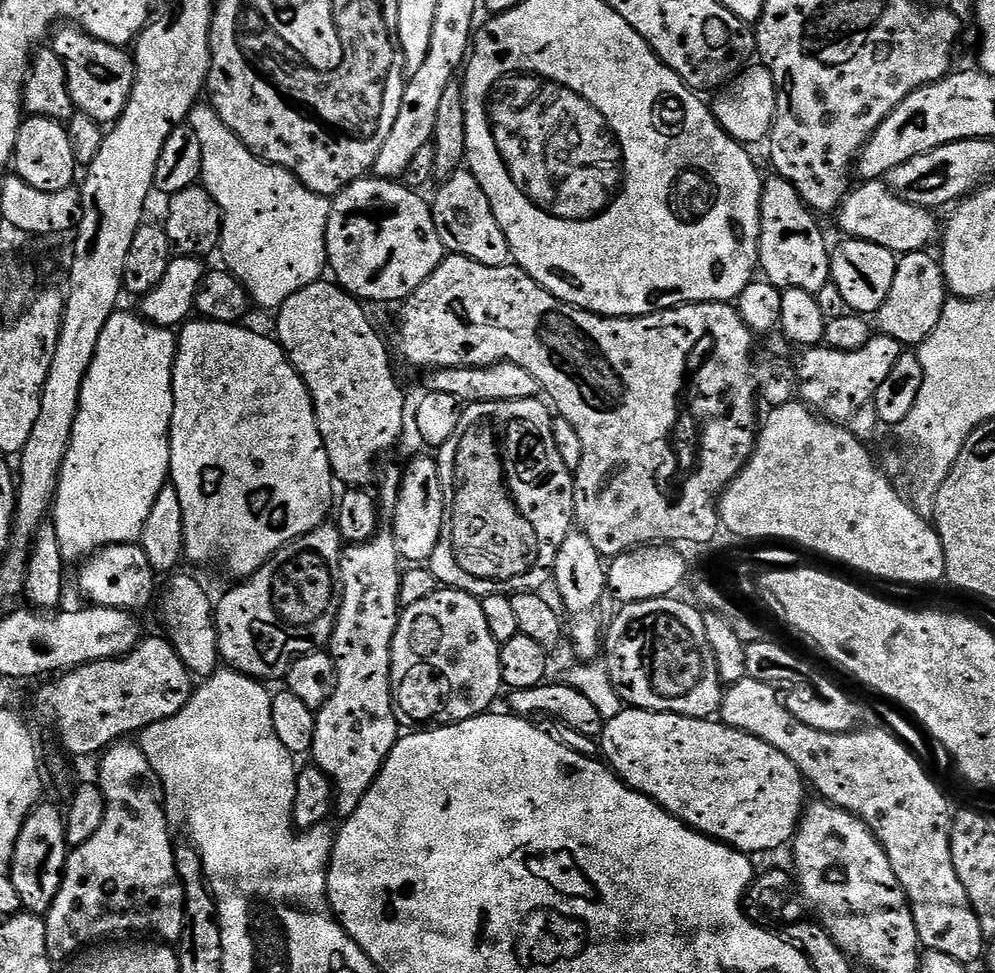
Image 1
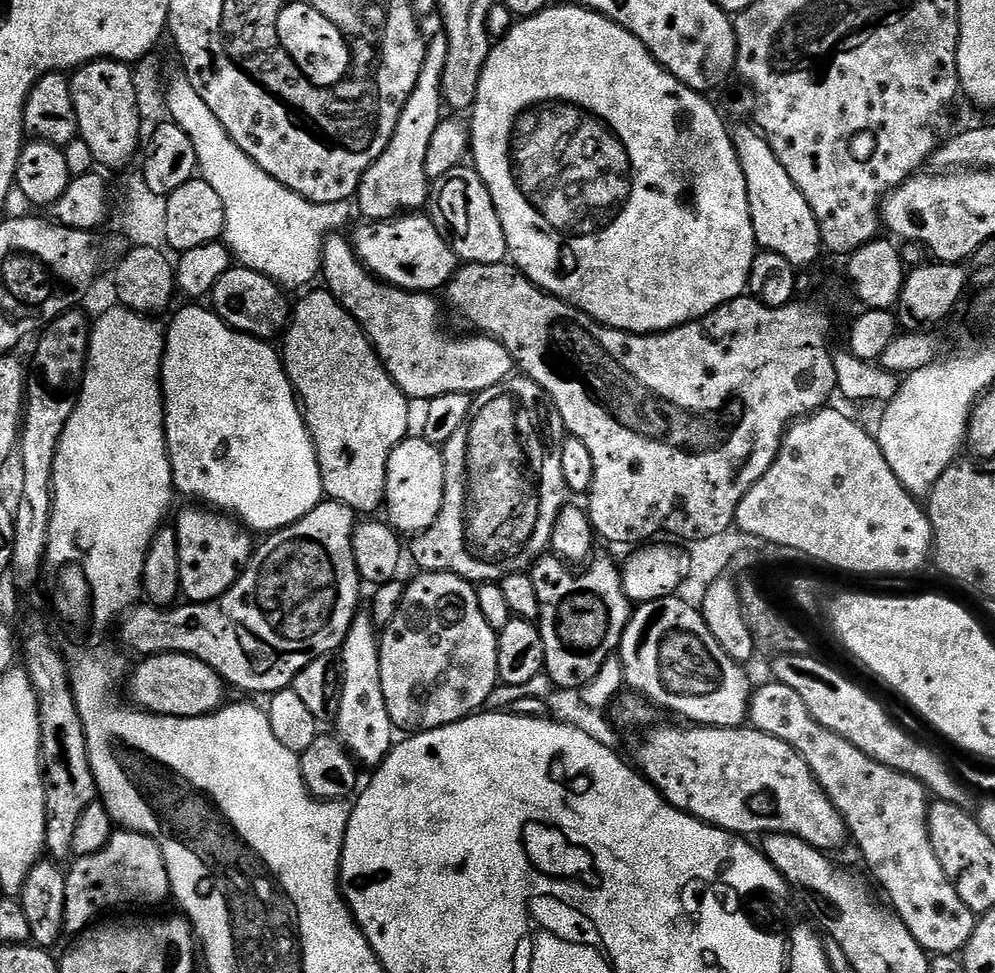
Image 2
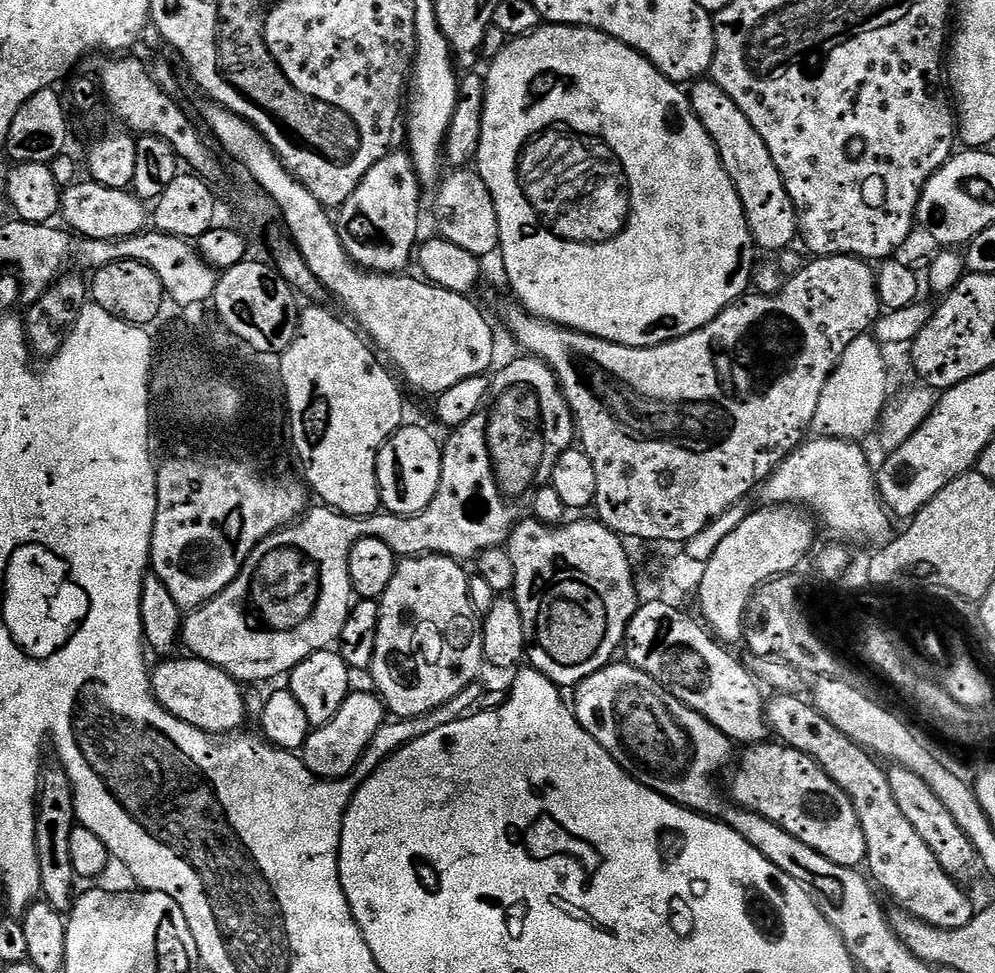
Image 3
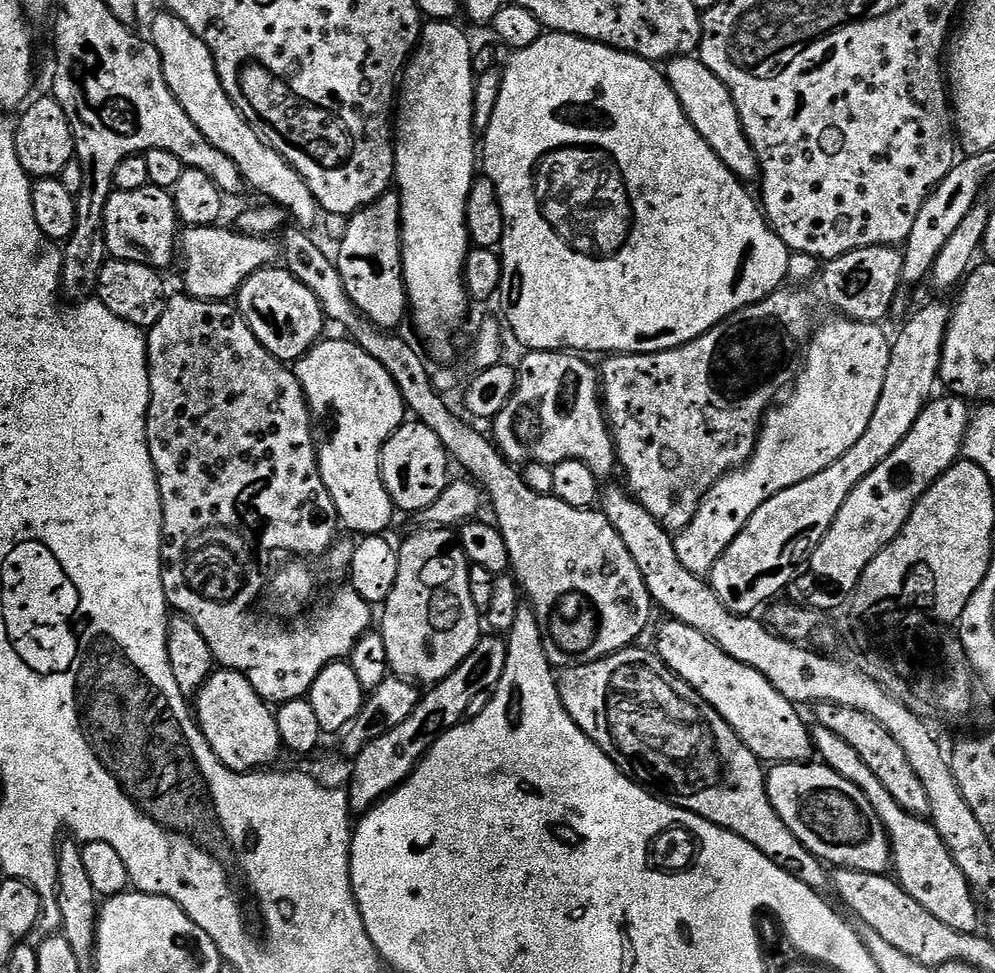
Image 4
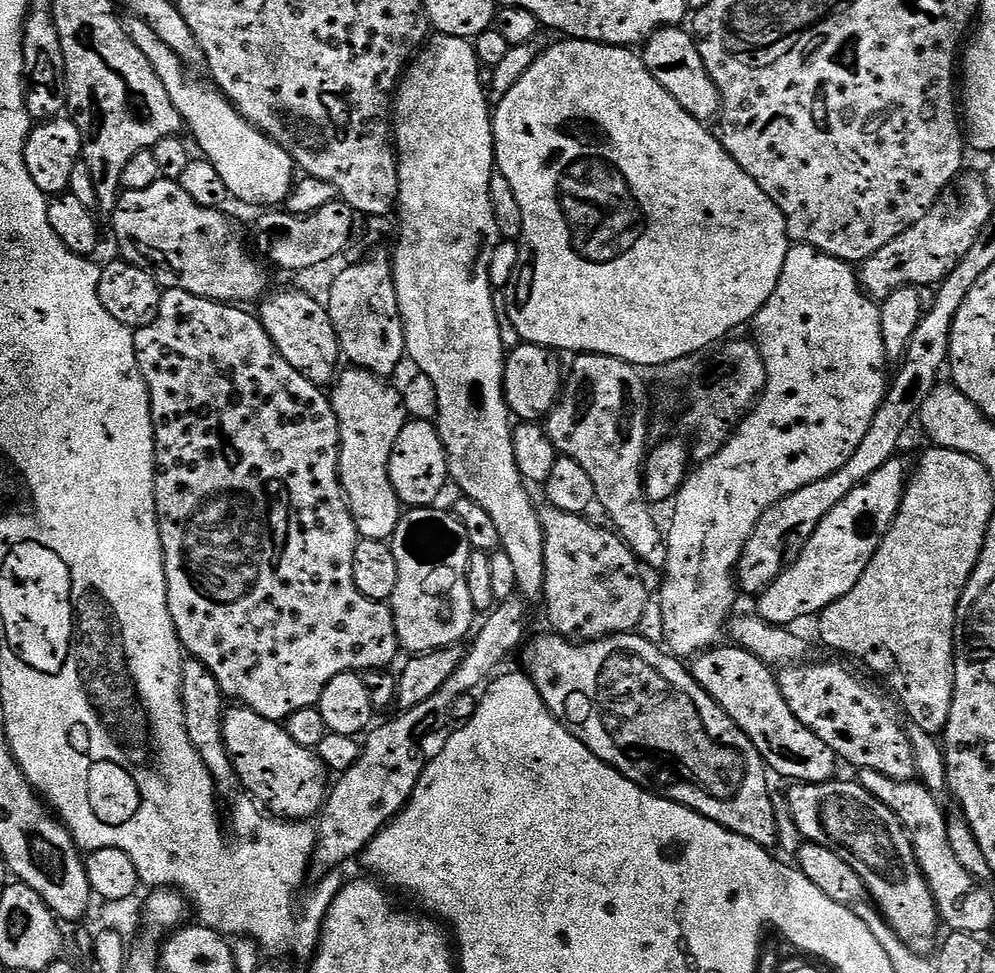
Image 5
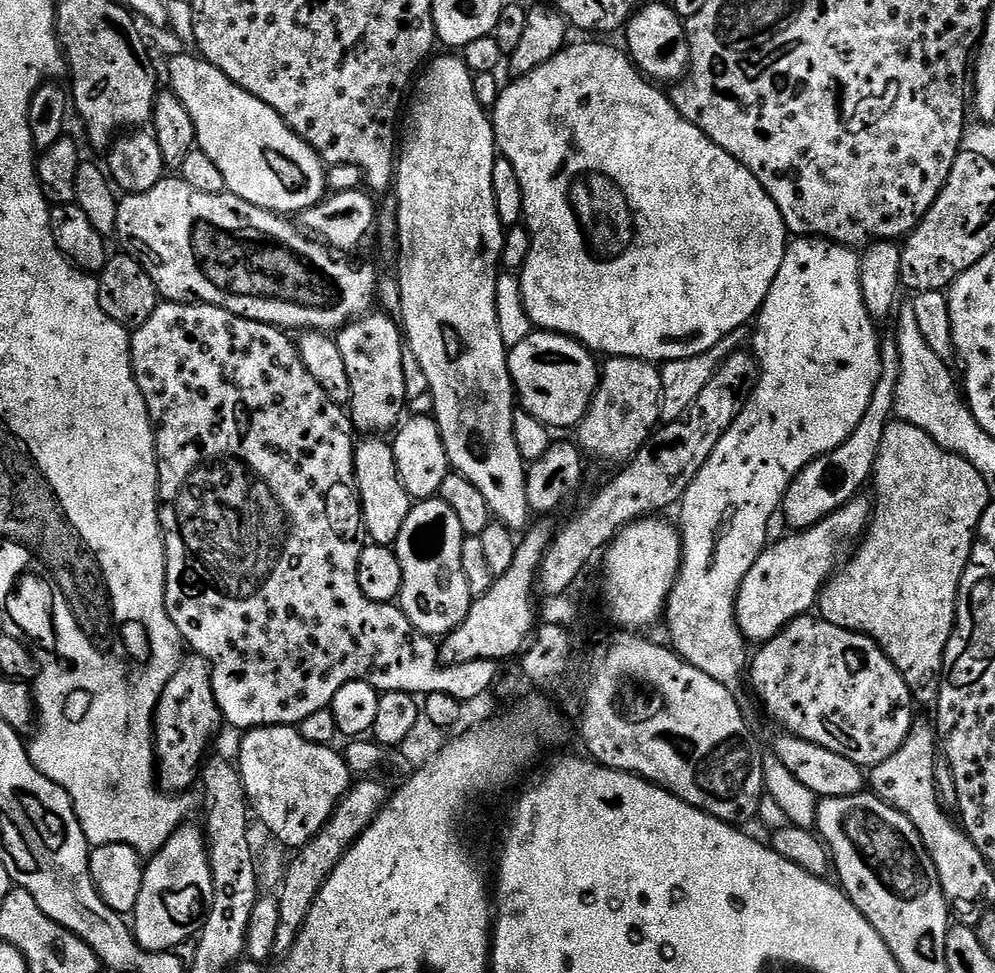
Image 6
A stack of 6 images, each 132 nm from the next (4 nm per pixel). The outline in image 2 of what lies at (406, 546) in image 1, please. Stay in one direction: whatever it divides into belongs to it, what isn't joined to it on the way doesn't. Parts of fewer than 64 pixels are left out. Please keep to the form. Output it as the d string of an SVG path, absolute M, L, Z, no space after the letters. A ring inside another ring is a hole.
M405 438L390 454L386 470L386 490L384 504L388 508L387 523L397 533L419 534L434 526L438 510L442 510L444 497L444 454L437 445L423 438Z

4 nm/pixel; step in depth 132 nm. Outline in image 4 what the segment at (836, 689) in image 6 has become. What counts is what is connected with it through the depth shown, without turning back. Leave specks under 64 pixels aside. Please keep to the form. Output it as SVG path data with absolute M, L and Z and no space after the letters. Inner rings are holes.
M821 703L815 712L815 723L826 730L832 730L838 738L842 738L842 742L847 742L858 753L858 758L862 758L862 762L870 766L874 778L878 778L878 782L882 782L882 786L886 786L886 790L894 794L894 802L898 802L898 806L902 806L907 812L913 812L915 816L927 817L930 801L918 774L914 774L914 766L910 766L902 746L898 746L898 742L890 738L889 732L882 730L882 726L878 726L874 718L870 718L870 714L825 703Z

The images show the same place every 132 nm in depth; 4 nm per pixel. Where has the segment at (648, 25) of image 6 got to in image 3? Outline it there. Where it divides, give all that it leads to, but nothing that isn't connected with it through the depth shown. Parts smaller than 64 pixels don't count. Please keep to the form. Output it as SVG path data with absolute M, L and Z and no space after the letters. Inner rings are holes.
M701 78L691 85L690 103L692 112L698 114L701 128L706 130L710 143L716 148L716 155L724 167L724 175L730 178L732 191L740 195L740 210L748 223L748 235L755 240L757 249L779 254L791 249L797 243L800 223L794 210L794 202L782 182L782 174L778 174L778 166L774 166L774 158L770 158L770 150L766 150L766 142L762 142L762 134L750 126L750 118L738 110L734 98L715 84L711 78Z

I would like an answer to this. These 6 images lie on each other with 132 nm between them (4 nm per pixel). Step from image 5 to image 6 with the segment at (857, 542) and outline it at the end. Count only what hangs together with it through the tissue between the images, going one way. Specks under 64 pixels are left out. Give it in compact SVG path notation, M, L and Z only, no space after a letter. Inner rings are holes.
M862 499L849 501L812 528L793 531L785 540L769 543L764 549L758 562L750 566L750 574L746 574L736 599L736 624L745 641L772 640L790 621L817 607L820 591L837 571L844 544L859 541L865 535L873 505Z

